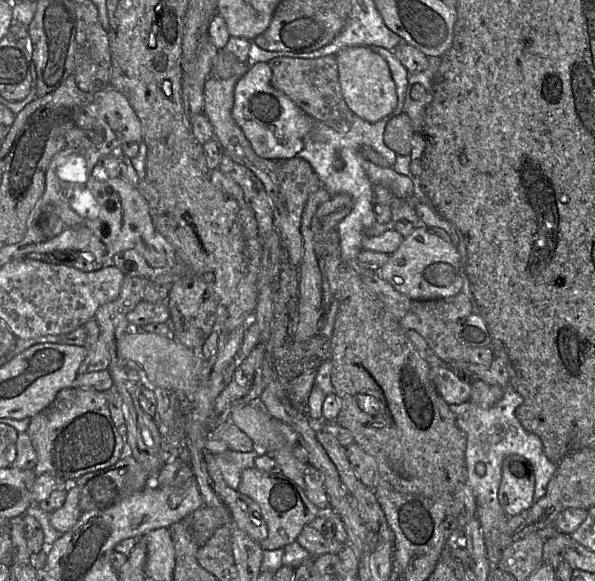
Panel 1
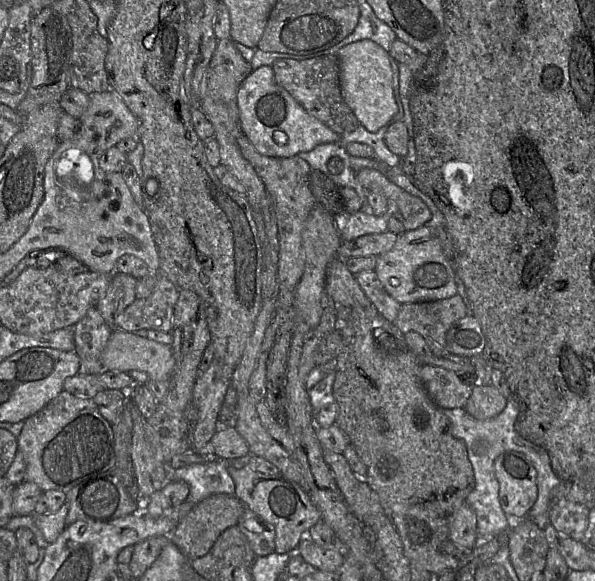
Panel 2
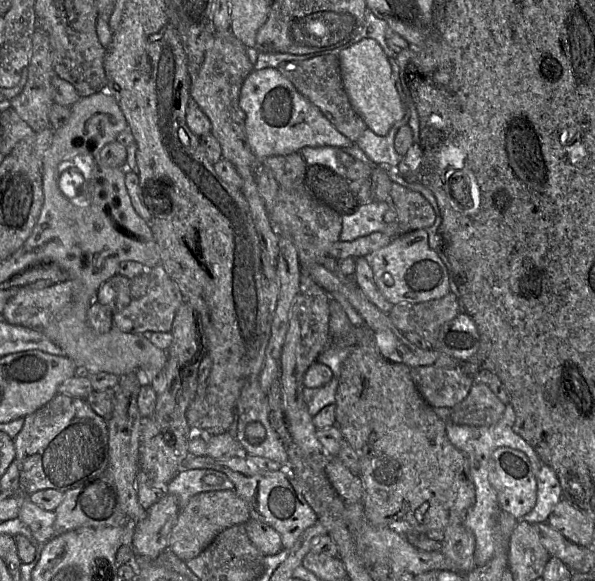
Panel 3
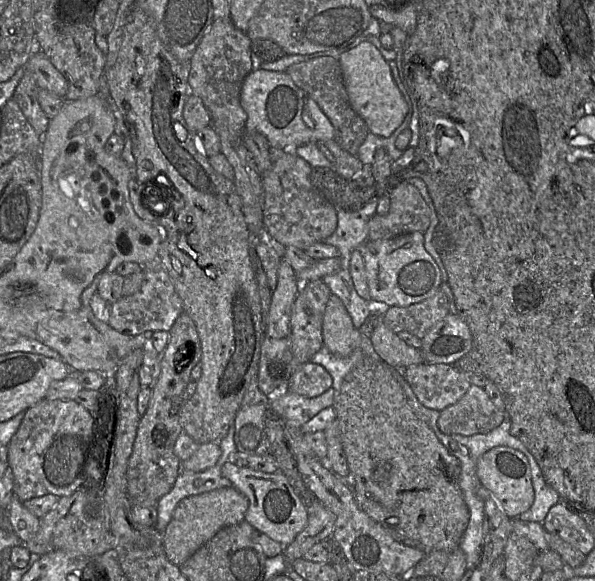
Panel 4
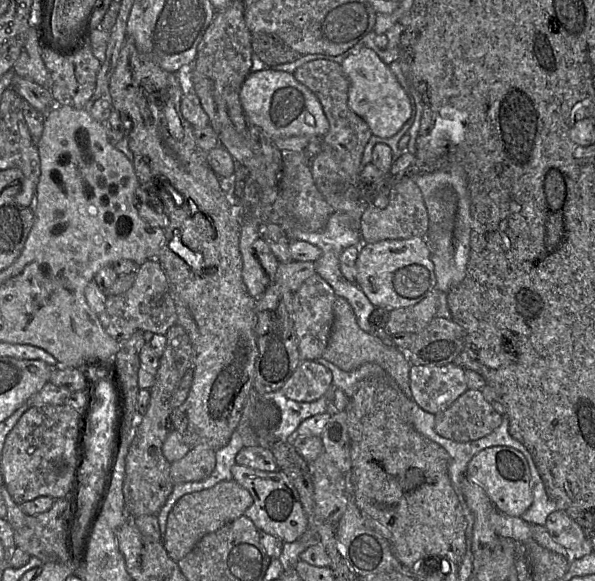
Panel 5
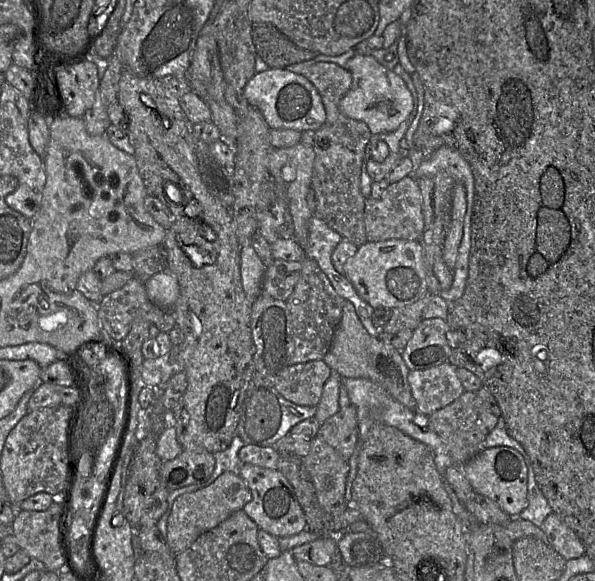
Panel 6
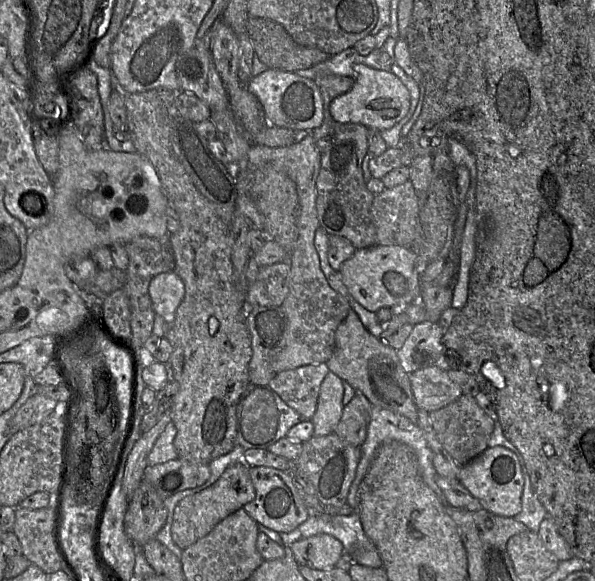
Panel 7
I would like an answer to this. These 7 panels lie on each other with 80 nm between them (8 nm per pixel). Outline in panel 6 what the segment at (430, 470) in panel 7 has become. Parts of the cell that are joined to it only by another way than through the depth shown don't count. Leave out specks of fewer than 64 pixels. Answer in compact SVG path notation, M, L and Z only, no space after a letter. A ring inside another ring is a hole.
M342 378L341 385L345 386L350 404L355 406L357 410L359 428L357 445L348 460L349 471L345 484L345 499L348 503L352 504L352 483L357 473L357 462L361 443L365 440L365 436L373 423L385 423L393 426L416 441L428 446L433 452L436 469L442 476L448 467L454 465L445 444L436 433L429 431L428 416L421 414L415 416L416 410L409 409L394 400L379 384L369 379Z

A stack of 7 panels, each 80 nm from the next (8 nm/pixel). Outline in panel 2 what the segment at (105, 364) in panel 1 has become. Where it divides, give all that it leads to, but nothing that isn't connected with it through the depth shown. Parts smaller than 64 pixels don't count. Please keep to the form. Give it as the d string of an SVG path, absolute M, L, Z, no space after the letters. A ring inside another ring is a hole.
M96 307L90 308L85 316L75 324L75 351L80 358L80 374L99 375L110 370L103 370L101 354L111 336L113 329L105 322Z

